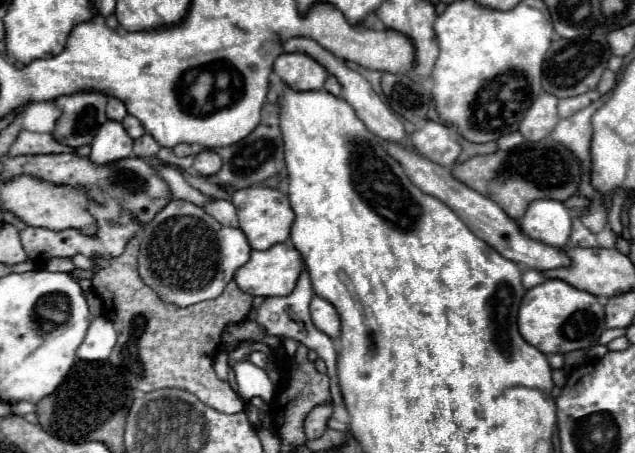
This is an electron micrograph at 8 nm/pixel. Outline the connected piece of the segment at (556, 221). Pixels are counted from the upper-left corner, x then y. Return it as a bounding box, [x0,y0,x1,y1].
[518,199,572,247]

